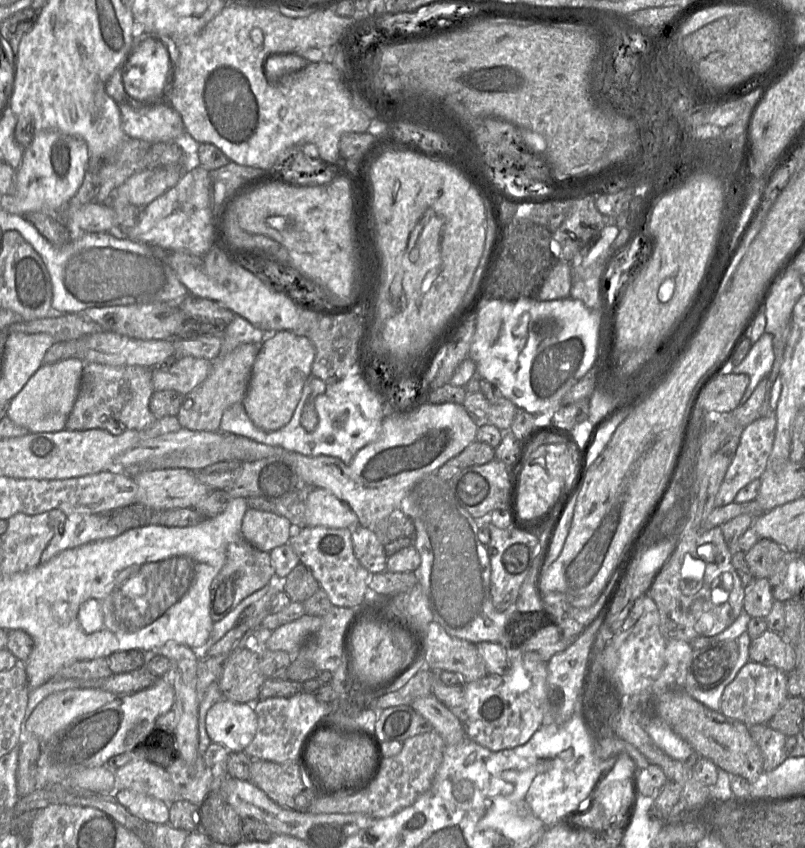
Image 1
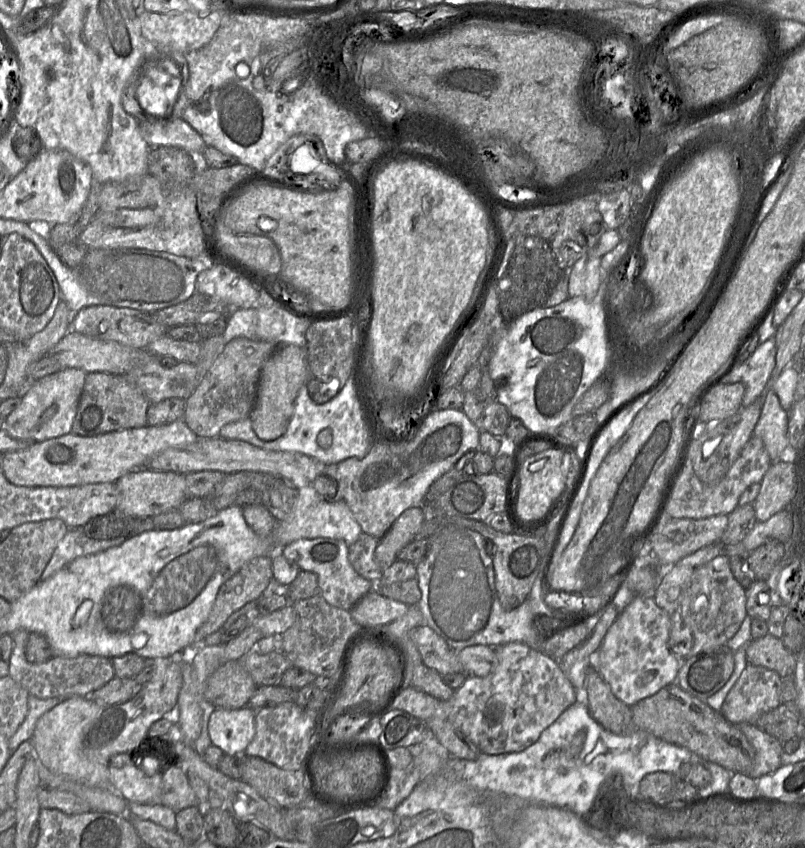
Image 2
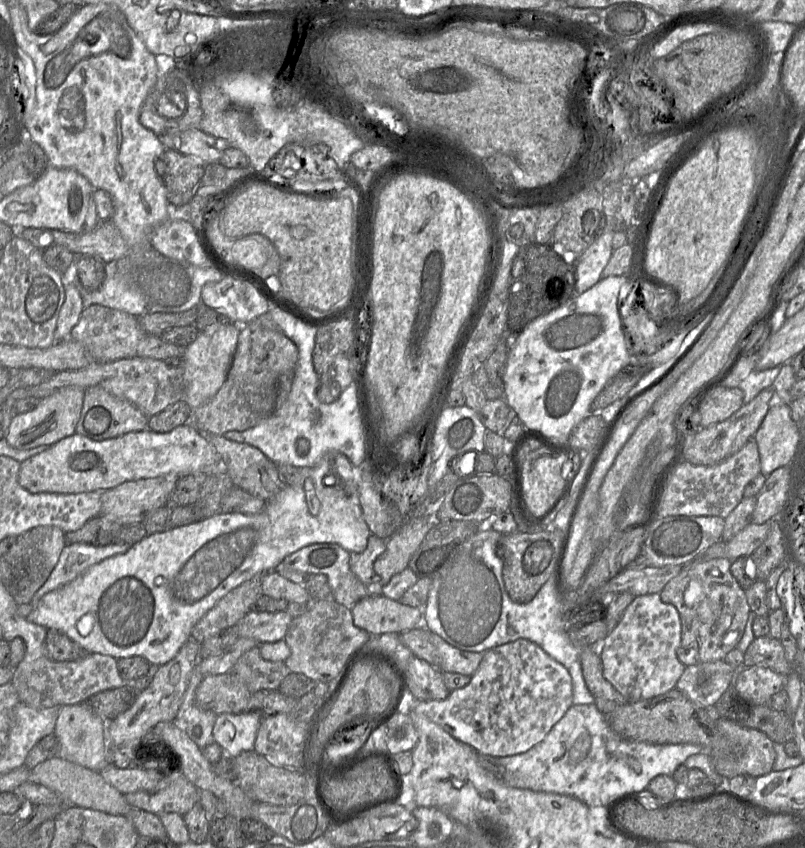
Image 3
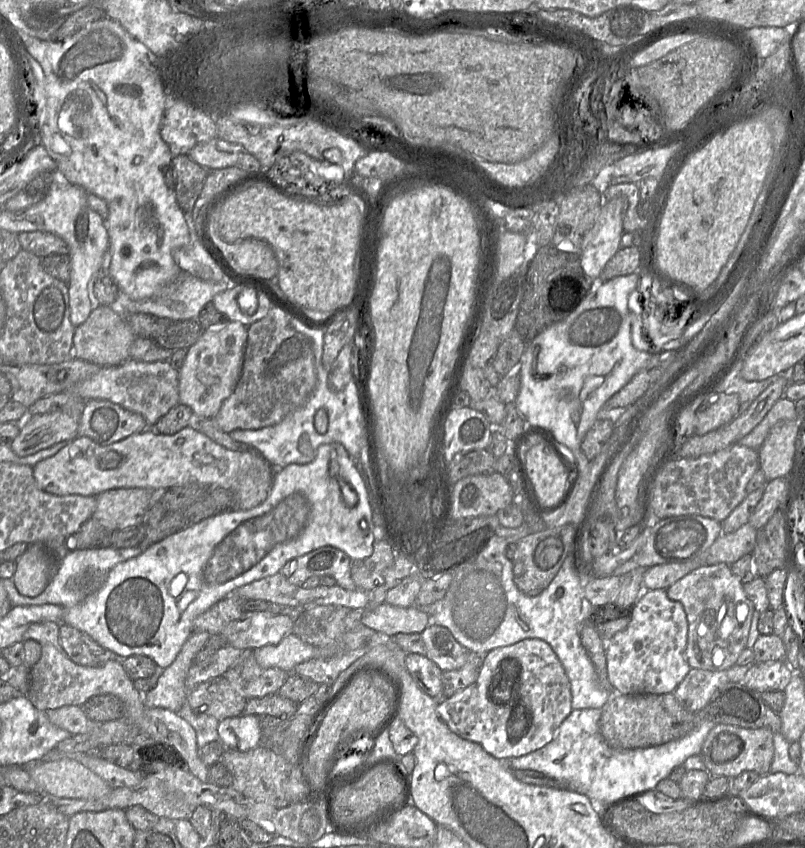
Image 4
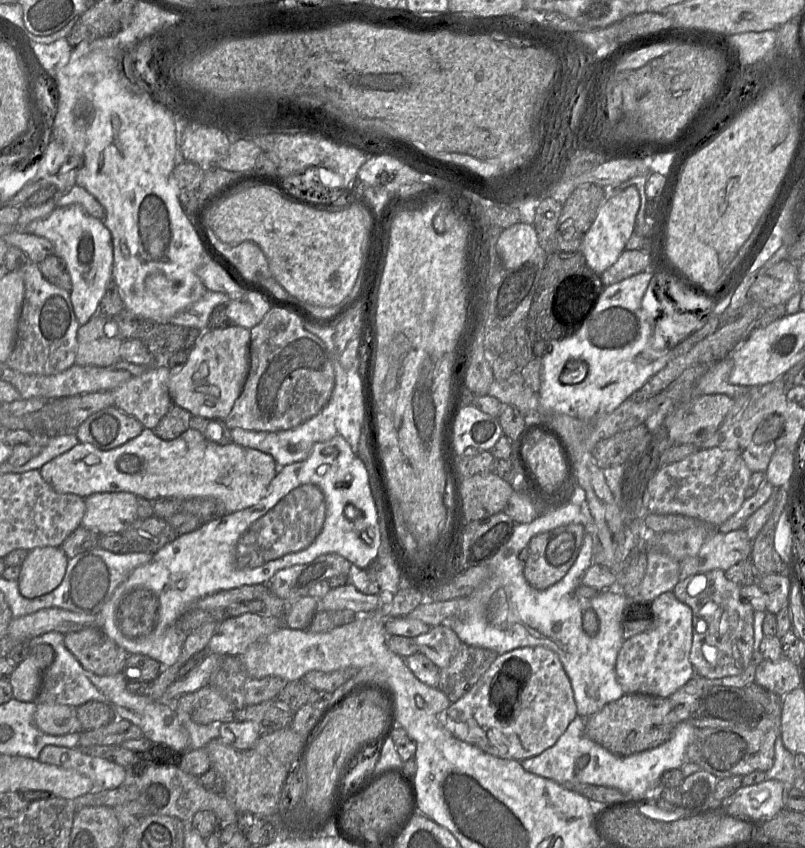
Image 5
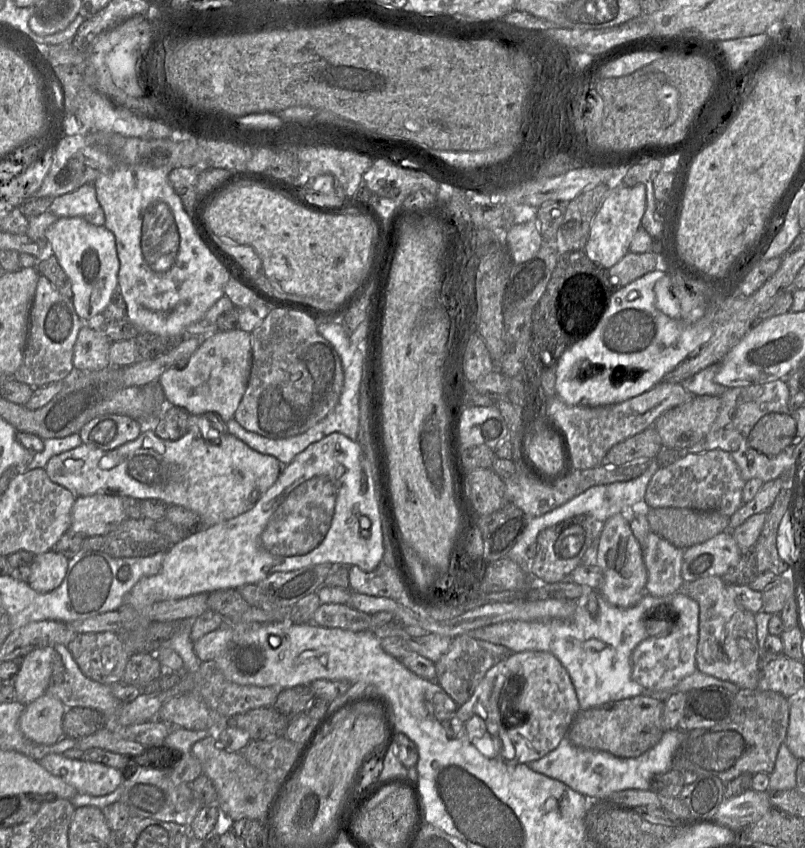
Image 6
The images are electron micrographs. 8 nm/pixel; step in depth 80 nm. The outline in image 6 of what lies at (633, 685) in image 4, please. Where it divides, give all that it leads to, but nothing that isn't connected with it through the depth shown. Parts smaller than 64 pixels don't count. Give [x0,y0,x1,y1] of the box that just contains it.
[631,591,699,691]

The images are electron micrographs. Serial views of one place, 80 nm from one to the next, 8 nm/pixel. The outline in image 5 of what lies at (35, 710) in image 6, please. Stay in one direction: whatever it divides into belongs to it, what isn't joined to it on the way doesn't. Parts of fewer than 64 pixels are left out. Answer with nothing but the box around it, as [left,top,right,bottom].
[34,703,82,736]

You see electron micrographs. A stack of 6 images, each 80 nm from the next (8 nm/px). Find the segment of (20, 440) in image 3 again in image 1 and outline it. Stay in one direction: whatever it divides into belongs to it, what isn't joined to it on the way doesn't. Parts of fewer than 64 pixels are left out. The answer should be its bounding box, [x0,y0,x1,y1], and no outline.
[7,358,85,433]

